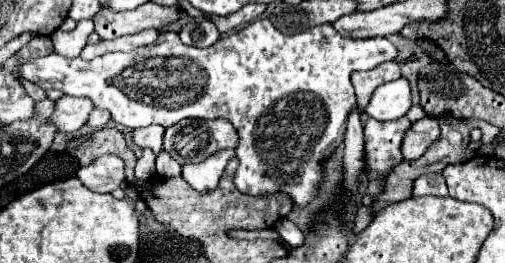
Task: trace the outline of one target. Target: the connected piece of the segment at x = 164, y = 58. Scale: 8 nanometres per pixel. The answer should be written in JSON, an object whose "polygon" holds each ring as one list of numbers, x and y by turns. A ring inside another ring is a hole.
{"polygon":[[268,18,250,22,244,30,226,34,210,48,194,48,182,44,178,32,162,32,150,46,134,52,112,52,94,60,64,58,54,52,44,58,18,60,16,68,22,78,34,82,42,90,60,90,68,96,88,96,96,108,106,108,112,120,124,128,142,128,160,124,170,128,185,118,226,118,240,136,236,158,240,160,234,174,234,186,242,194,288,194,298,208,308,206,320,192,324,180,324,160,328,160,344,140,346,118,356,104,350,74,356,70,372,70,386,60,394,60,396,46,386,38,346,38,332,24,320,24,306,32,286,36,272,26]]}

